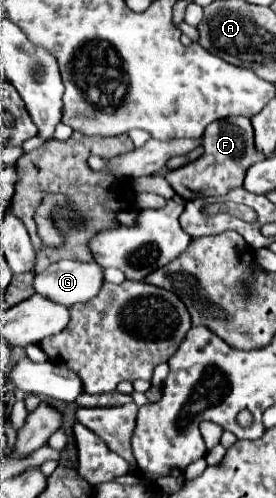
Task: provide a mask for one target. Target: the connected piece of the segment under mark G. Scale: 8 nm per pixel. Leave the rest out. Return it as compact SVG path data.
M56 261L34 277L34 291L60 305L74 305L92 299L104 283L102 267L80 261Z

